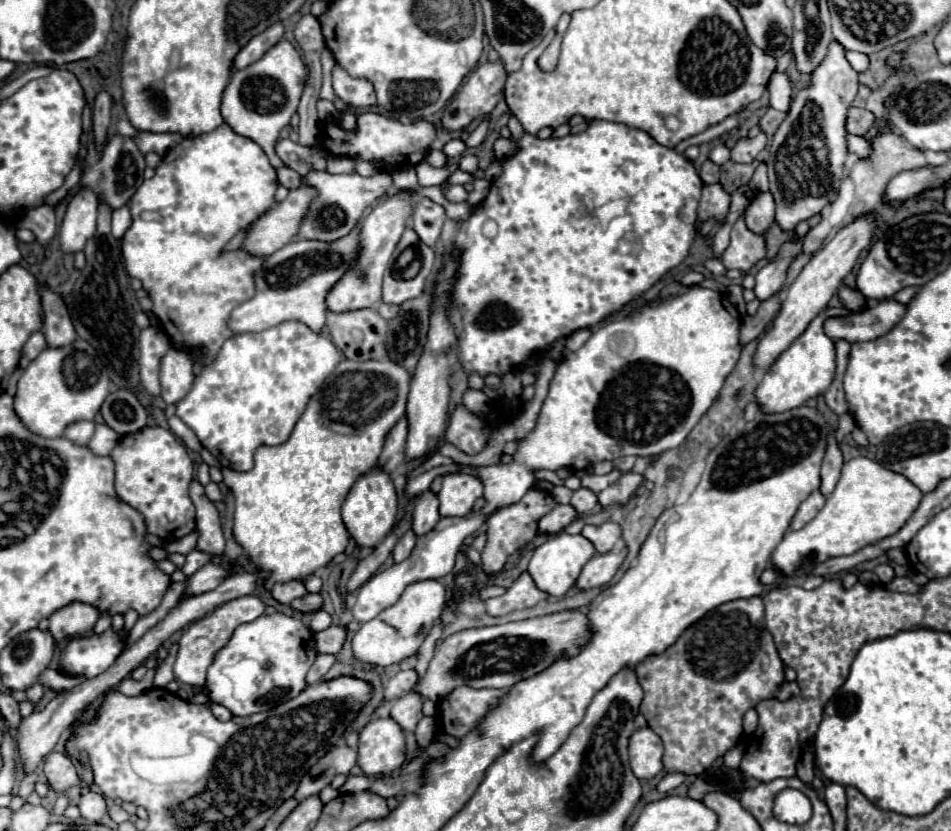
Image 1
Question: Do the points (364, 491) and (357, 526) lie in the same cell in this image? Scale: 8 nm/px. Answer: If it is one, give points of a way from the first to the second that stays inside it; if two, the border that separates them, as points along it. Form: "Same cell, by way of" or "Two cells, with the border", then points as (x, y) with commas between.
Same cell, by way of (352, 504), (349, 515)

